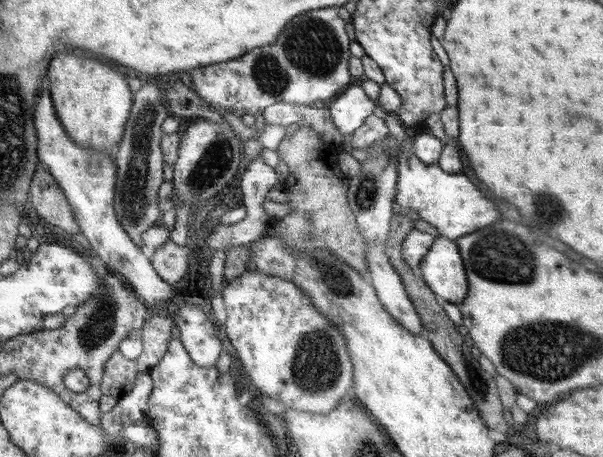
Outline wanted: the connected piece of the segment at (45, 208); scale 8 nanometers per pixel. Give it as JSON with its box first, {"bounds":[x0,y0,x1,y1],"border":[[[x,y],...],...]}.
{"bounds":[28,166,80,234],"border":[[[45,166],[35,172],[28,205],[36,209],[36,214],[46,223],[62,228],[68,234],[80,234],[79,224],[66,194]]]}

